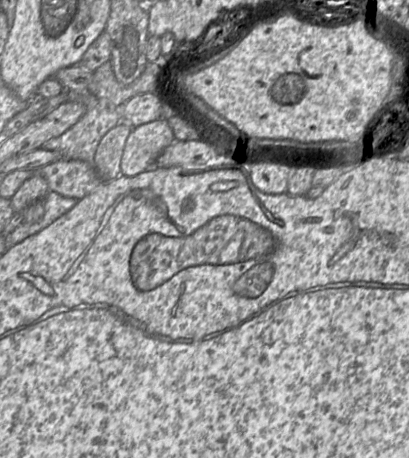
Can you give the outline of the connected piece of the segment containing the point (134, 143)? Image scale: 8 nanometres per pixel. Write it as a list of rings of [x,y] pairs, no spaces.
[[[165,119],[133,127],[123,150],[121,175],[135,176],[154,166],[158,156],[174,141],[173,131]]]

